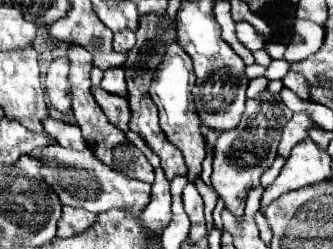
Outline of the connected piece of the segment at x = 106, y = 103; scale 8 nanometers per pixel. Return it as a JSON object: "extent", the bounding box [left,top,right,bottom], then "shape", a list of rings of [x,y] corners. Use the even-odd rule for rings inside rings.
{"extent":[92,87,130,131],"shape":[[[92,87],[92,93],[96,97],[96,103],[106,113],[108,121],[112,125],[118,125],[122,131],[128,131],[128,123],[130,123],[130,105],[128,105],[128,99],[122,97],[122,95],[110,95],[102,87]]]}

